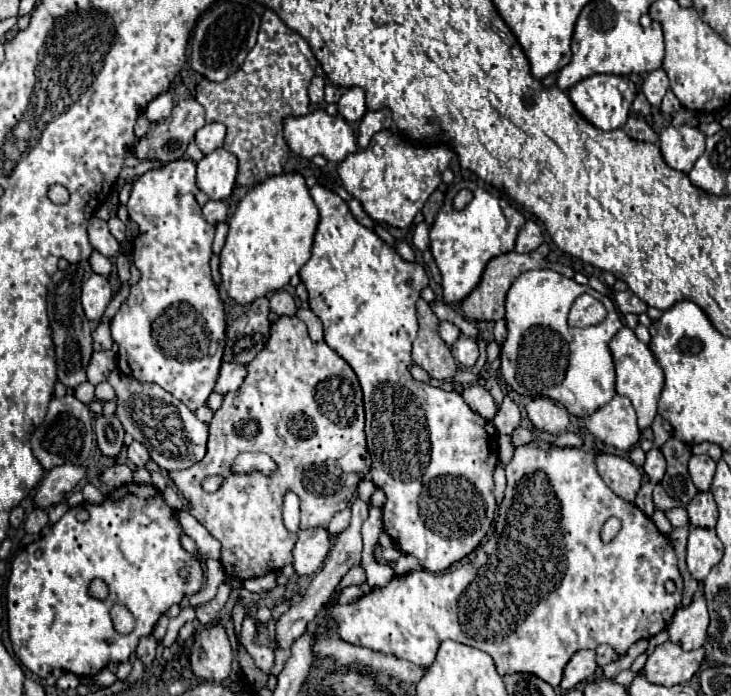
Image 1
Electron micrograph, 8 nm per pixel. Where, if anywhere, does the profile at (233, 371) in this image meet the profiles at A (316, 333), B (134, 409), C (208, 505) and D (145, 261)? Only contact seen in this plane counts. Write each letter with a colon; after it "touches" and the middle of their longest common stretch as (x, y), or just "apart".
A: apart
B: apart
C: touches (240, 385)
D: touches (217, 376)

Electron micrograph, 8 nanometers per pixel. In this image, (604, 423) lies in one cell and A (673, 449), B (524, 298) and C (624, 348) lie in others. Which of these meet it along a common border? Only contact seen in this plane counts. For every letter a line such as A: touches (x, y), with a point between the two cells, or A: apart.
A: apart
B: touches (598, 407)
C: touches (633, 409)

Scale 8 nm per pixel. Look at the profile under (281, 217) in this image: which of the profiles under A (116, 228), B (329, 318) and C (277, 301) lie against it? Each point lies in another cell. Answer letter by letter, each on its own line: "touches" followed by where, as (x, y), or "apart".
A: apart
B: touches (315, 232)
C: touches (274, 291)

